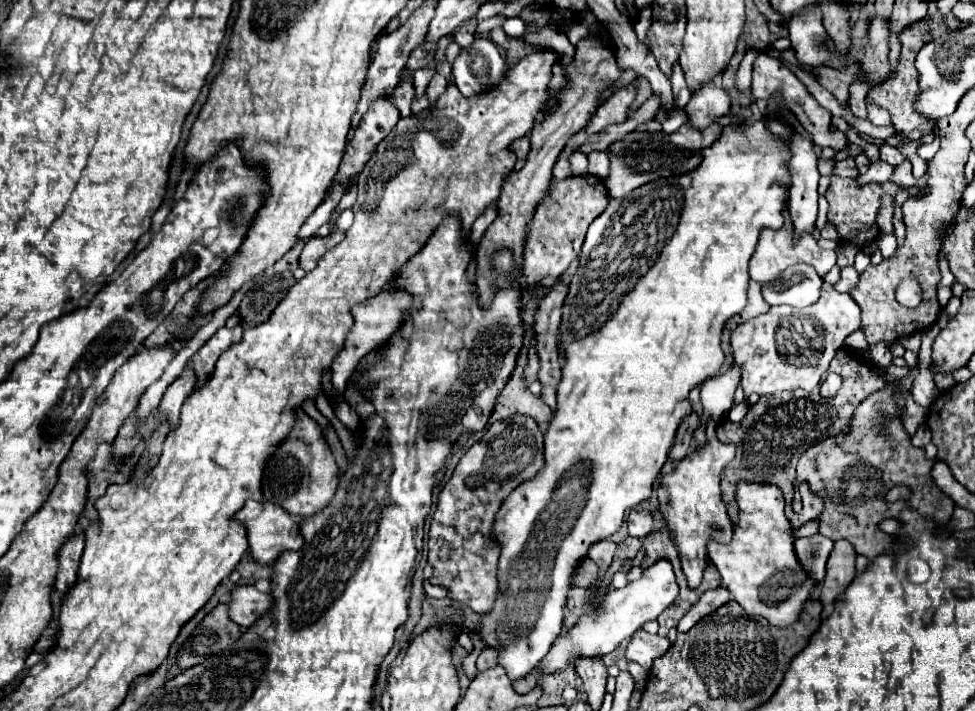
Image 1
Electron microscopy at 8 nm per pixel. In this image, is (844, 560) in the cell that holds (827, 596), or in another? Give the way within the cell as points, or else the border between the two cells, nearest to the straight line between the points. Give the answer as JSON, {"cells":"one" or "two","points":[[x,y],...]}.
{"cells":"one","points":[[838,587]]}

